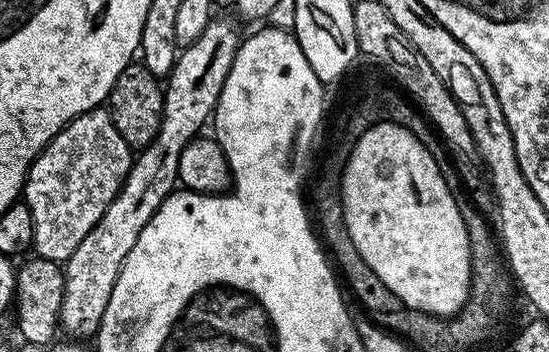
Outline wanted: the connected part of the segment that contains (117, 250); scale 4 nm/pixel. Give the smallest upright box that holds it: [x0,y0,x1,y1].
[59,17,241,336]

